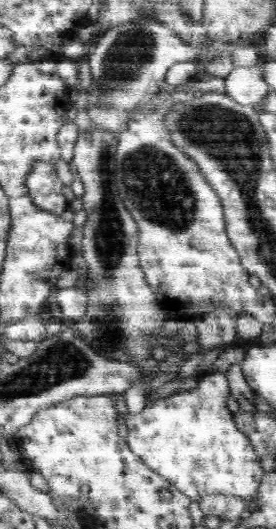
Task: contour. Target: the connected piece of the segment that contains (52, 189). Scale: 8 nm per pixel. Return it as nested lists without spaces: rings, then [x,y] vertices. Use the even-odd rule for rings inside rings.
[[[34,160],[25,175],[25,185],[36,207],[56,216],[68,209],[68,195],[62,192],[63,184],[51,162]]]

